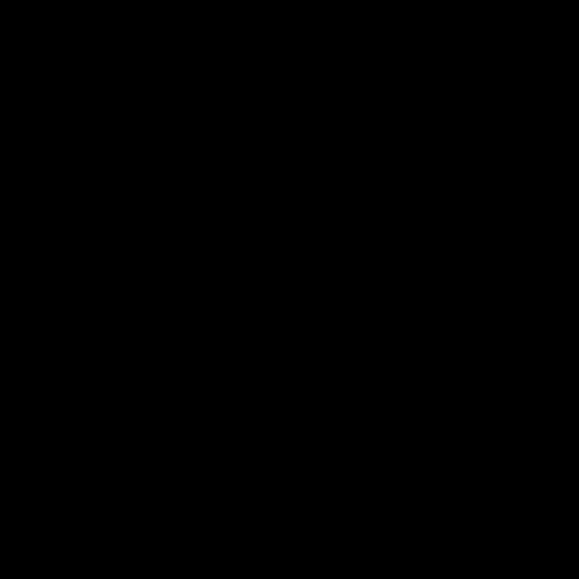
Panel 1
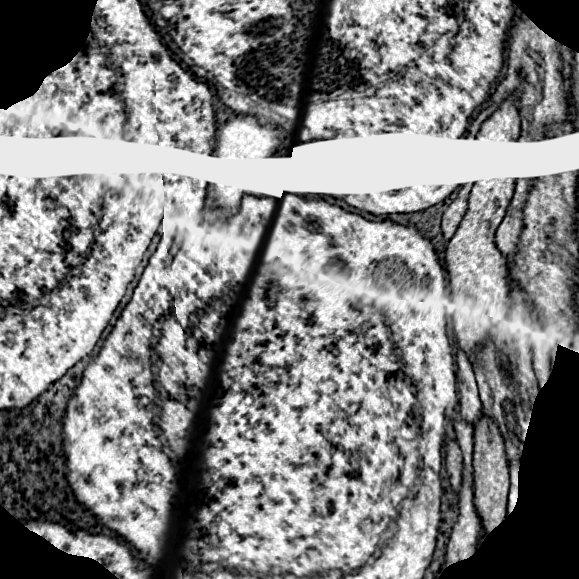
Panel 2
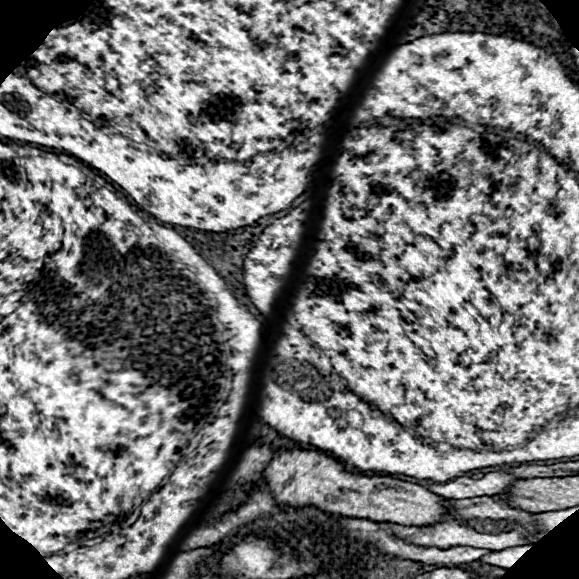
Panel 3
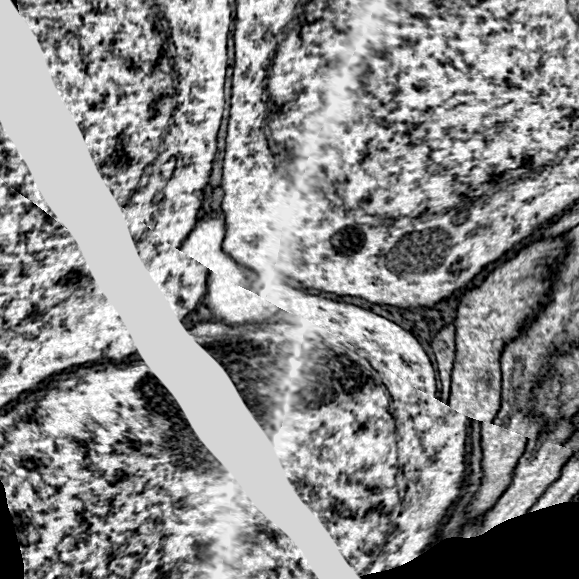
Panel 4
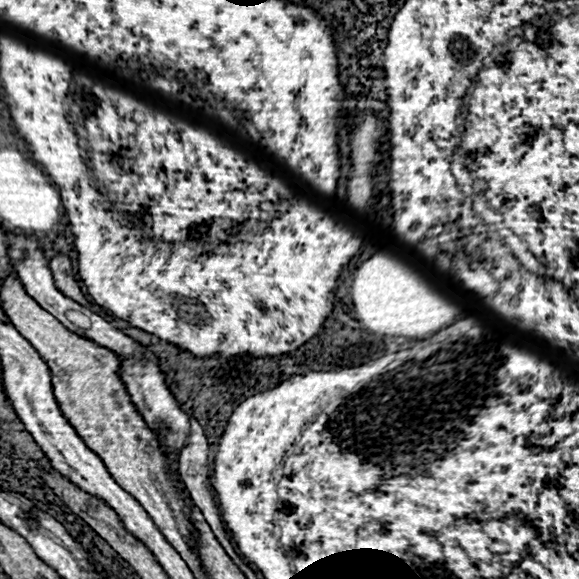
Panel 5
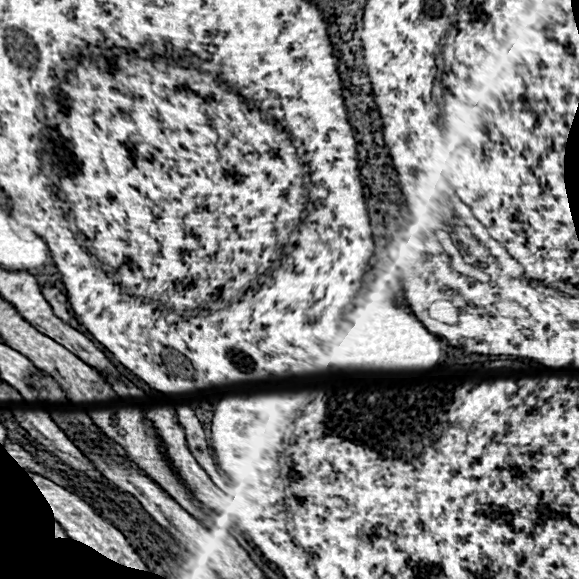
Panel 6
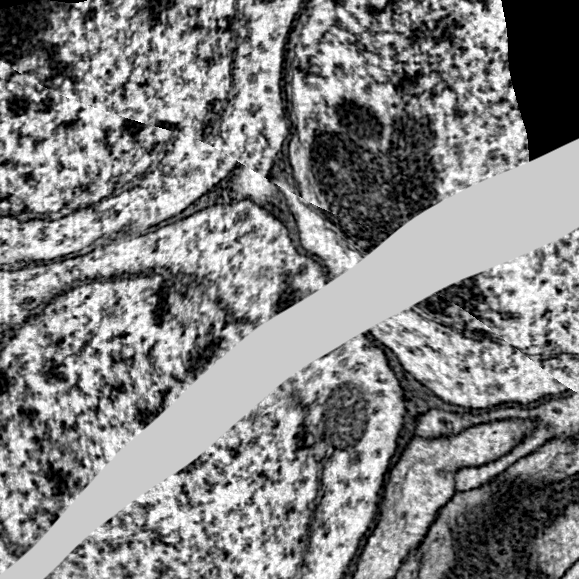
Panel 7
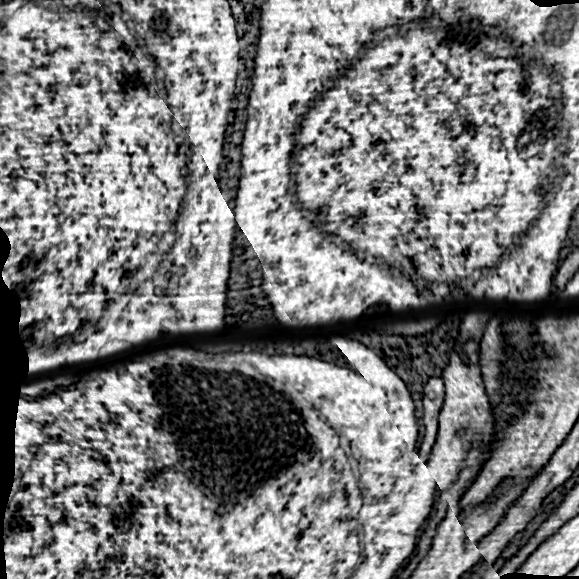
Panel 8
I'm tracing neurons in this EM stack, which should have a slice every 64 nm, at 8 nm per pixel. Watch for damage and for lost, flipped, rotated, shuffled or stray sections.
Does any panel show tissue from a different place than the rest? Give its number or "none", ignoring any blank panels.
none

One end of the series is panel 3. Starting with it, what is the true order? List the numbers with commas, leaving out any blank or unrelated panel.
3, 7, 2, 4, 8, 6, 5

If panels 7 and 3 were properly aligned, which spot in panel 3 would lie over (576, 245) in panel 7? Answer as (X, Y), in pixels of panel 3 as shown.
(24, 426)

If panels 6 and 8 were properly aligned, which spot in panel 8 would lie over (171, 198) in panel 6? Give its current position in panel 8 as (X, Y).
(437, 158)

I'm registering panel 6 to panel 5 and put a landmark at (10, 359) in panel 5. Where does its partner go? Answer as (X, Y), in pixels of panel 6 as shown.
(30, 392)

